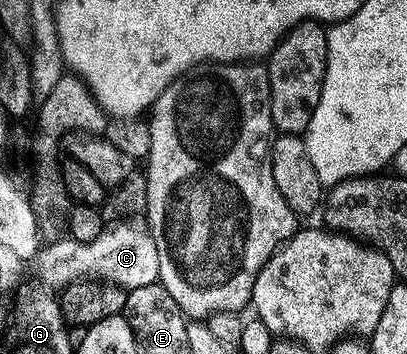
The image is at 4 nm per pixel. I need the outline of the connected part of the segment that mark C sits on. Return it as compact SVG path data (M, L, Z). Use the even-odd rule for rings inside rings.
M120 221L107 226L98 239L90 243L79 243L69 237L60 238L59 241L51 241L37 250L33 257L32 267L43 286L54 291L62 291L78 281L102 281L105 284L117 285L124 290L137 289L138 287L150 286L159 280L158 249L149 230L138 228L136 224Z

